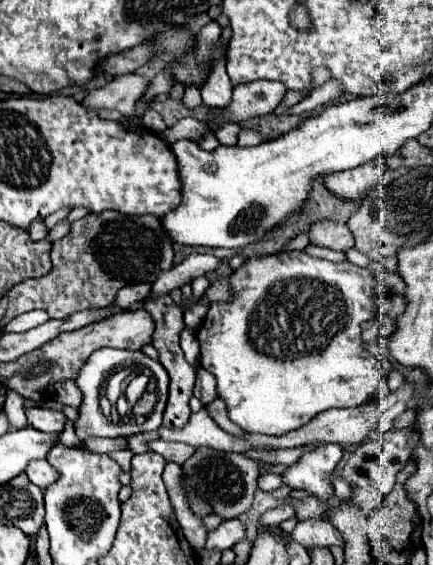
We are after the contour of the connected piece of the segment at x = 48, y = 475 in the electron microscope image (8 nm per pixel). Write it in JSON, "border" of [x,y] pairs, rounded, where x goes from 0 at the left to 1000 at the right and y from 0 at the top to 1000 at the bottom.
{"border":[[[76,814],[62,825],[62,842],[67,850],[90,860],[95,867],[104,867],[104,860],[113,860],[122,850],[132,850],[132,832],[109,818],[109,814]]]}

